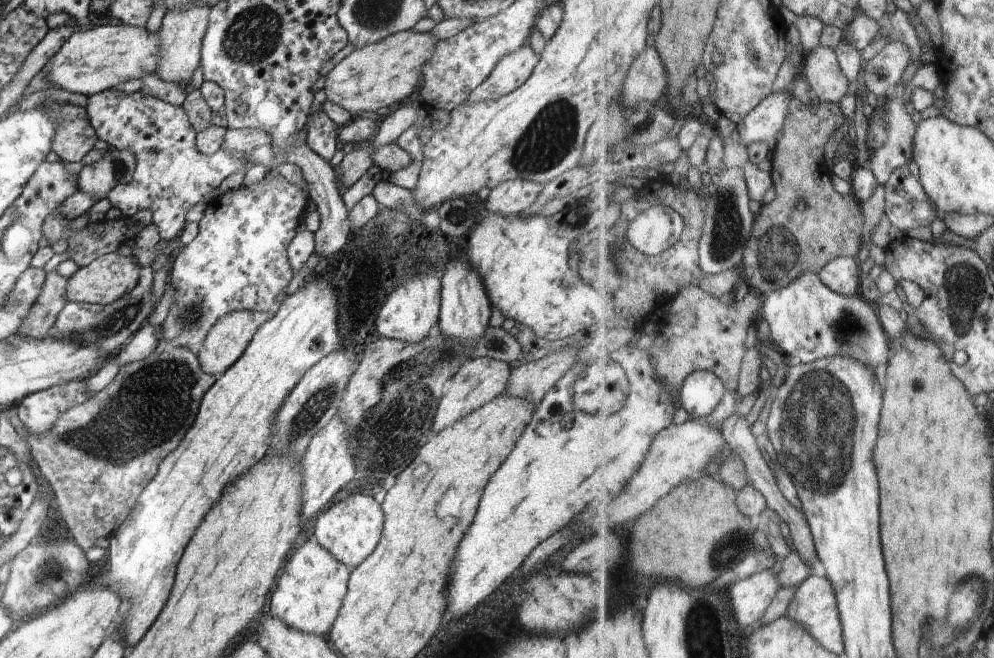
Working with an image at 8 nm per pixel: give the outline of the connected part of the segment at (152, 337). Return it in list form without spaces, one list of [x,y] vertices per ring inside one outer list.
[[[145,323],[127,342],[116,356],[112,356],[112,362],[122,366],[133,361],[140,361],[149,357],[157,348],[159,341],[164,338],[164,325],[152,325]]]

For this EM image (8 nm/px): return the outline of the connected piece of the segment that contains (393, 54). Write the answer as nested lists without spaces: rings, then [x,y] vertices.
[[[408,29],[388,35],[380,42],[356,48],[327,74],[322,100],[340,105],[353,117],[360,110],[372,112],[382,107],[395,108],[413,98],[416,84],[422,78],[422,68],[432,58],[438,42],[430,32]]]

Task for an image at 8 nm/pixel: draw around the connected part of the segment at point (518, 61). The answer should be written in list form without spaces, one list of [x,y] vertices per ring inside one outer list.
[[[524,44],[520,50],[504,56],[488,78],[472,90],[466,102],[488,102],[514,92],[532,76],[539,59],[540,55],[529,44]]]

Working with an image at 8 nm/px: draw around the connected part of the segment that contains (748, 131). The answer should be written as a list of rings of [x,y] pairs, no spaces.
[[[791,90],[773,93],[751,116],[738,126],[742,143],[750,147],[754,142],[768,140],[776,150],[780,138],[778,134],[790,116],[790,102],[794,98]]]

